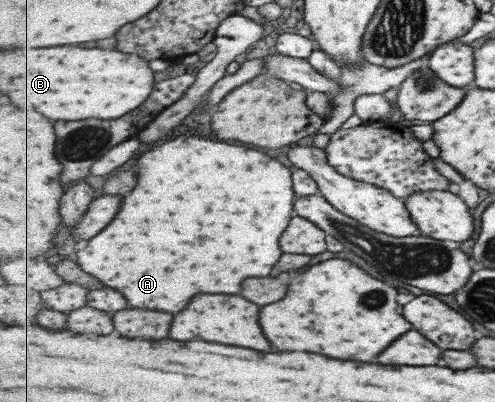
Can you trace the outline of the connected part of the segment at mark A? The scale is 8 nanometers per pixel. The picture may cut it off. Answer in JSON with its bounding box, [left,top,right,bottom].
[77,135,298,313]

